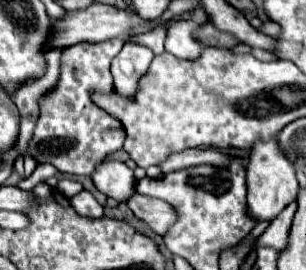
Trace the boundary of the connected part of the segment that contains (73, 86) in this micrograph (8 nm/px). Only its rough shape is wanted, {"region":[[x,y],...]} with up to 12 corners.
{"region":[[121,41],[63,51],[29,143],[37,163],[91,175],[123,149],[113,93]]}

